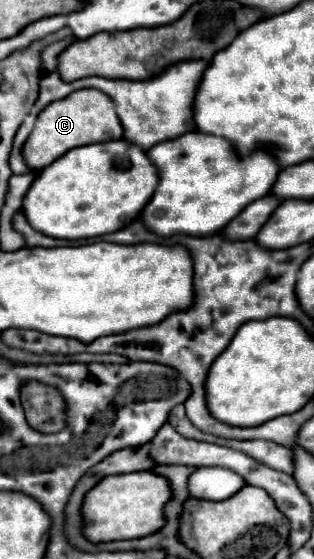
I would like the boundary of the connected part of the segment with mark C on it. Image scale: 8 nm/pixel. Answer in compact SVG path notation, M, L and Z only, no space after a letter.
M80 89L72 93L68 99L60 99L50 103L36 121L32 135L24 145L24 159L30 169L42 171L66 151L82 145L92 145L100 141L122 139L120 135L120 119L116 115L112 99L98 89Z

